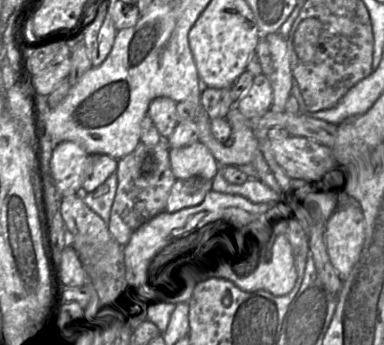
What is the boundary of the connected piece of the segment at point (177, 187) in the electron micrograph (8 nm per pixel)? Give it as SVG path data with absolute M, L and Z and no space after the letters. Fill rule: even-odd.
M202 177L176 179L170 190L165 211L173 213L199 205L212 190L212 180Z

